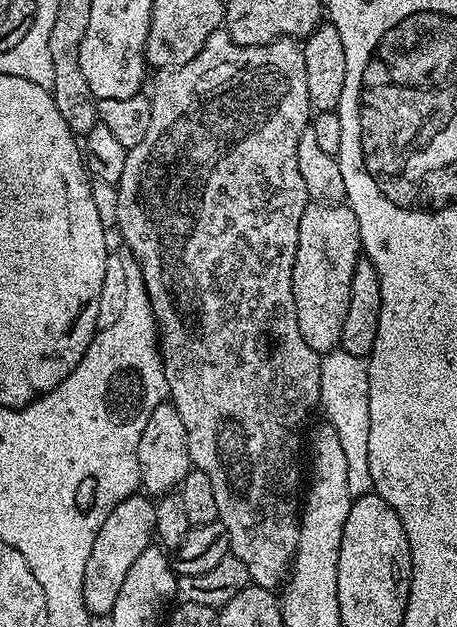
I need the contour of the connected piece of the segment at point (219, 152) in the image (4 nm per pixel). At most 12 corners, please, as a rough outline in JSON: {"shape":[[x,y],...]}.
{"shape":[[294,39],[150,81],[117,222],[230,555],[278,589],[320,353]]}

